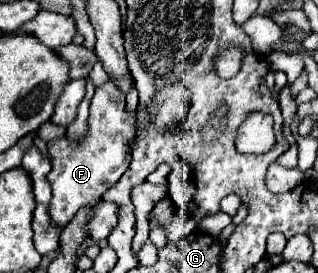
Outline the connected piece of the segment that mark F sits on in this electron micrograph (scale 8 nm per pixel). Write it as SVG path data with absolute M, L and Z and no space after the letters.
M113 81L101 85L91 99L89 109L89 135L79 145L69 145L67 137L49 143L51 173L47 175L53 199L49 205L49 215L55 223L65 227L79 207L93 205L103 197L103 193L115 185L131 163L131 141L135 133L135 117L125 111L125 95L115 87Z

